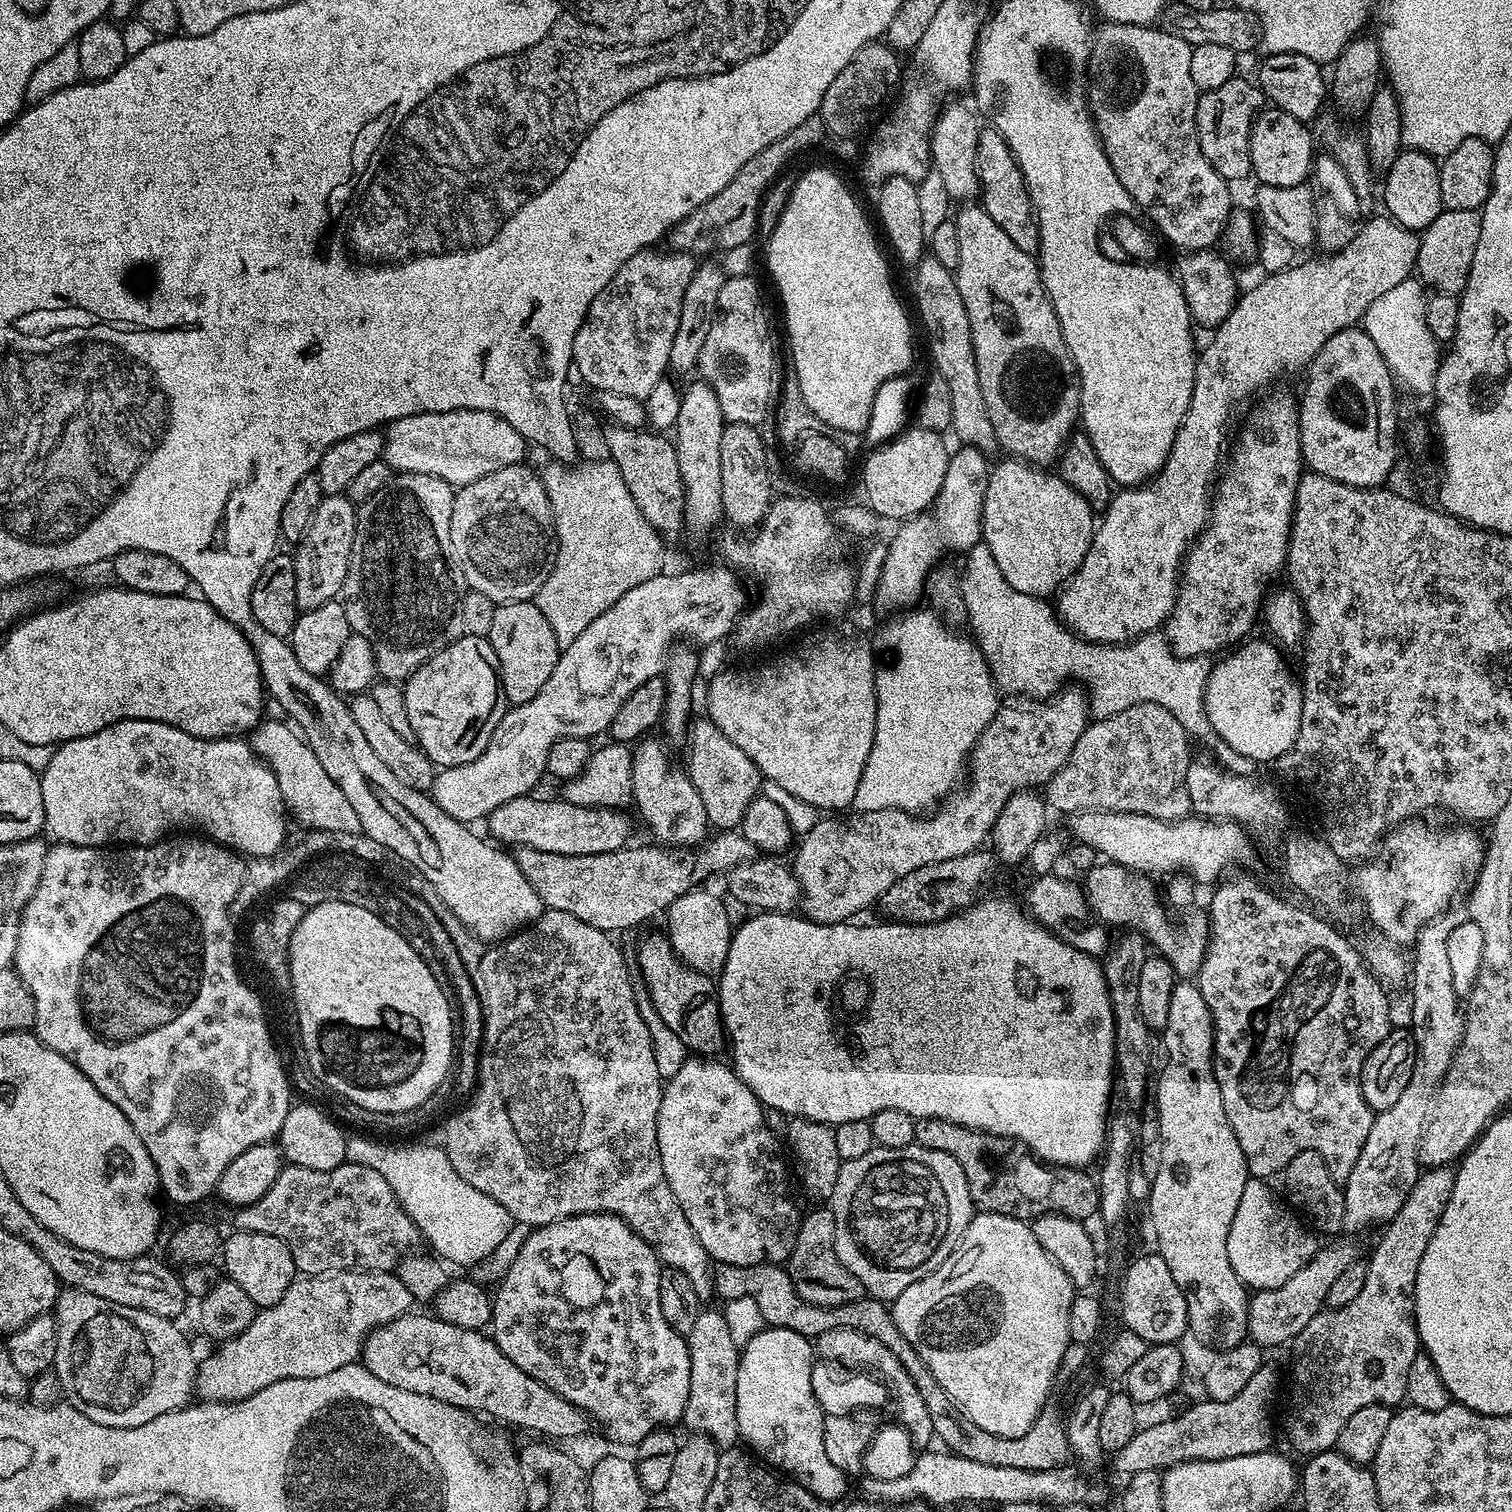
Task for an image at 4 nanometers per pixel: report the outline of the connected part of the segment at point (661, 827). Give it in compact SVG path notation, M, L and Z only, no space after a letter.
M648 738L633 751L632 754L632 794L634 808L640 811L642 819L648 823L648 828L657 836L655 839L664 846L695 846L704 843L710 836L710 825L706 818L706 806L702 806L702 797L694 790L694 782L687 771L668 757L668 752L658 741Z

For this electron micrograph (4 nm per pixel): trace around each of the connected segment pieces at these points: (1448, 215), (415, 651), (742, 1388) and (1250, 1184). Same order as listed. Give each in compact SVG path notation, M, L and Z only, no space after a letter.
M1445 210L1430 222L1430 226L1424 229L1420 236L1420 249L1416 259L1416 272L1419 279L1423 281L1429 289L1436 292L1450 292L1453 294L1463 293L1470 266L1474 262L1474 250L1478 250L1478 238L1480 237L1480 212L1470 210Z
M401 472L393 475L392 479L378 490L378 494L370 494L364 504L359 505L356 510L356 537L354 546L350 554L350 570L346 574L344 591L342 593L342 606L346 610L349 629L355 635L366 638L372 643L376 653L376 672L379 673L385 681L403 682L418 670L434 654L438 654L446 646L454 643L459 636L464 635L462 626L462 598L466 591L464 575L458 566L456 556L452 552L452 543L450 542L450 514L454 506L454 488L447 484L442 478L434 478L434 474L410 474Z
M765 1327L758 1334L754 1334L754 1338L750 1338L750 1342L743 1345L740 1353L740 1365L738 1366L738 1430L742 1440L749 1444L747 1447L751 1449L757 1457L763 1458L773 1469L787 1473L796 1483L801 1484L810 1494L814 1494L820 1500L829 1502L843 1501L845 1499L844 1491L848 1488L849 1477L842 1471L838 1470L838 1466L834 1466L834 1462L830 1462L829 1456L826 1454L826 1442L824 1441L824 1410L819 1400L816 1399L816 1391L812 1388L812 1374L814 1371L814 1344L811 1339L802 1334L794 1334L794 1330L786 1330L785 1328L769 1328Z
M1249 1178L1226 1238L1226 1254L1230 1254L1234 1274L1238 1274L1249 1289L1273 1288L1282 1286L1282 1282L1288 1281L1314 1258L1318 1247L1315 1238L1305 1221L1284 1203L1267 1179Z

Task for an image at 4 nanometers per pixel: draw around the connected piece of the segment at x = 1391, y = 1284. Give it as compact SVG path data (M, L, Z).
M1448 1166L1428 1168L1421 1171L1420 1176L1416 1179L1416 1184L1406 1198L1406 1202L1402 1202L1402 1210L1398 1210L1398 1214L1394 1219L1387 1221L1386 1227L1383 1229L1385 1232L1381 1234L1380 1241L1377 1242L1376 1249L1372 1252L1372 1257L1367 1257L1366 1283L1362 1285L1360 1293L1350 1302L1346 1302L1346 1306L1328 1308L1327 1310L1322 1310L1314 1318L1310 1318L1310 1322L1306 1322L1304 1329L1296 1335L1296 1339L1291 1341L1292 1401L1288 1404L1288 1440L1301 1452L1301 1457L1317 1456L1320 1452L1335 1449L1336 1439L1342 1430L1342 1426L1346 1426L1346 1422L1350 1422L1352 1415L1358 1414L1358 1410L1362 1410L1362 1406L1374 1406L1375 1404L1396 1406L1405 1399L1407 1394L1407 1375L1416 1354L1421 1351L1420 1335L1416 1329L1416 1279L1418 1278L1418 1266L1422 1262L1422 1254L1426 1254L1426 1246L1430 1246L1430 1238L1434 1238L1434 1230L1438 1230L1438 1222L1442 1218L1442 1210L1446 1210L1446 1202L1450 1202L1450 1194L1454 1194L1455 1177L1455 1171Z

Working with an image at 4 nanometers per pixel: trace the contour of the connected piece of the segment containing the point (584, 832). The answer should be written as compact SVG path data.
M529 794L510 798L510 802L498 806L498 810L486 818L486 825L492 831L491 839L501 845L512 844L516 848L546 850L550 854L581 856L606 854L625 847L632 836L628 814L619 808L587 808L571 804L566 798L539 800L536 794Z

